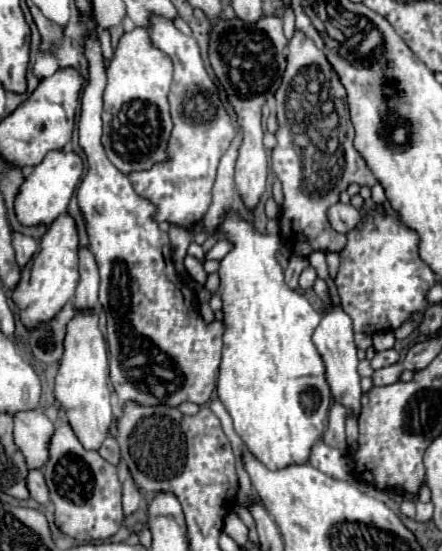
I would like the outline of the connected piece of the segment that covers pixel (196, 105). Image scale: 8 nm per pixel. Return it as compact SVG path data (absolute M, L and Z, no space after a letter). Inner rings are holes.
M161 16L151 18L149 34L153 44L169 54L175 68L173 86L169 90L173 132L167 142L169 158L153 164L149 170L129 172L127 178L133 184L133 190L155 206L155 222L191 228L203 220L211 204L211 186L215 182L217 164L235 136L235 126L231 124L231 116L225 106L221 104L219 108L219 90L205 70L197 40L193 36L185 36L171 20L163 20Z

